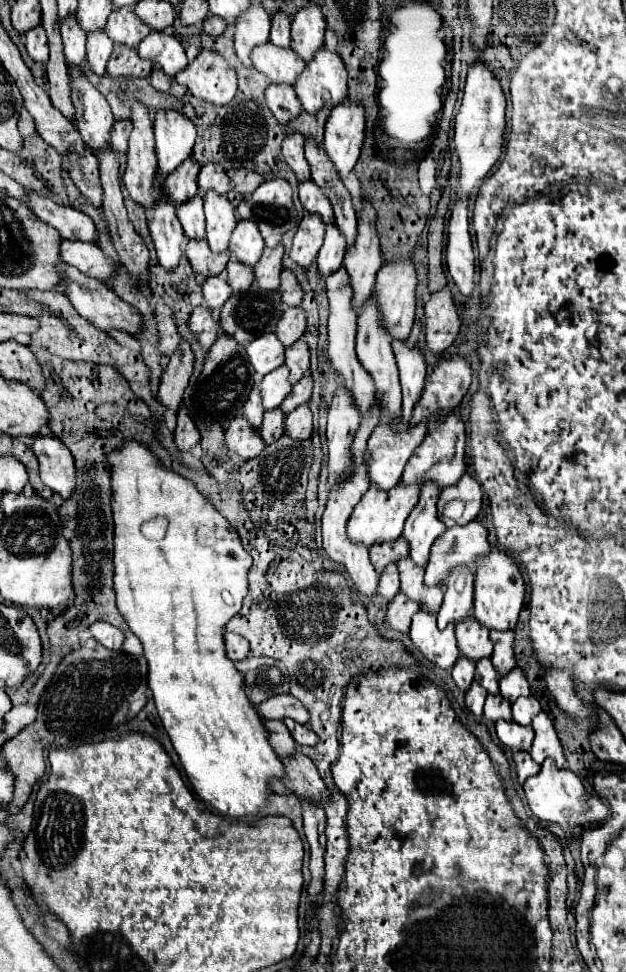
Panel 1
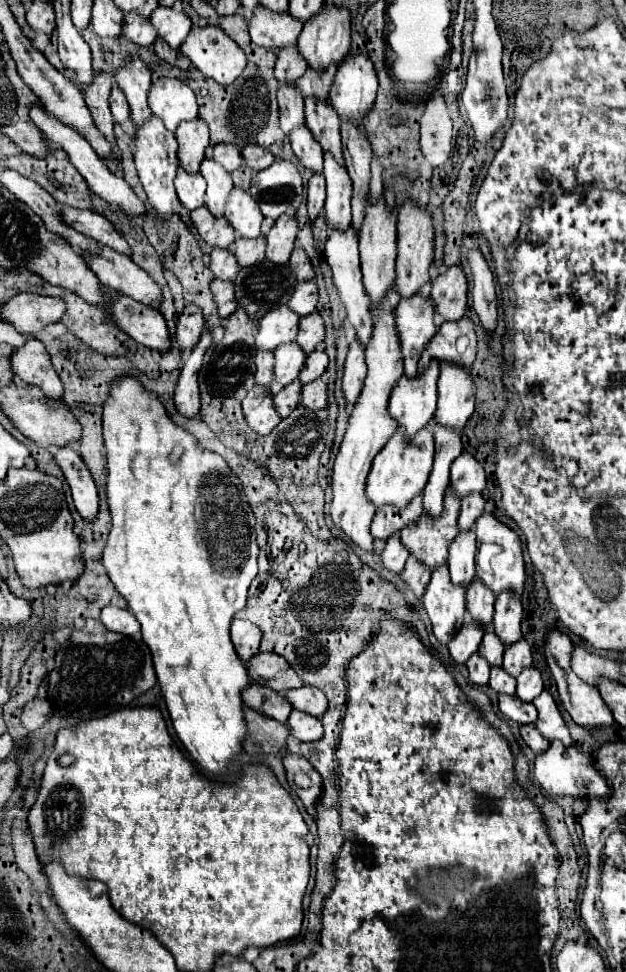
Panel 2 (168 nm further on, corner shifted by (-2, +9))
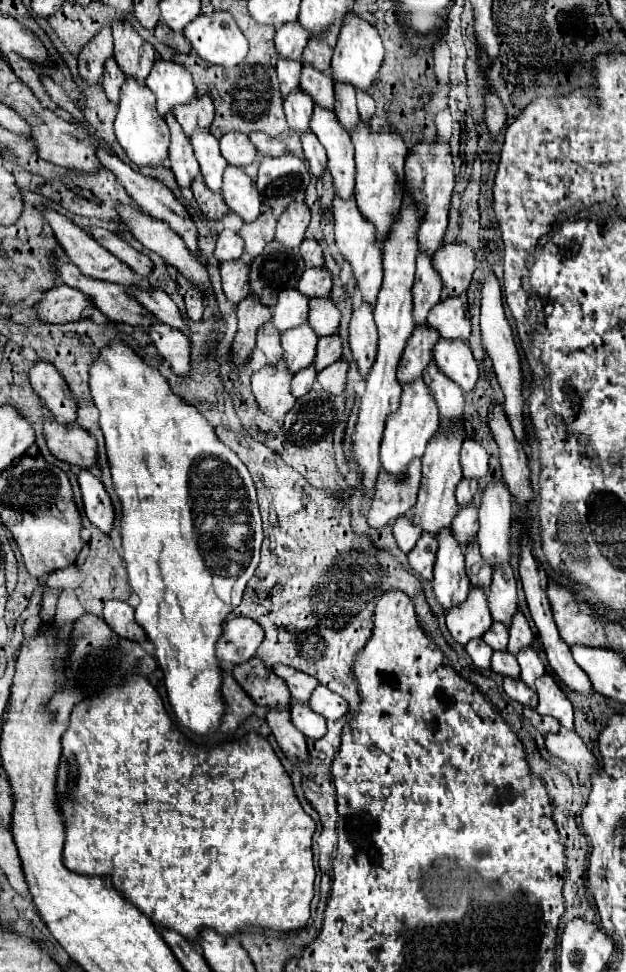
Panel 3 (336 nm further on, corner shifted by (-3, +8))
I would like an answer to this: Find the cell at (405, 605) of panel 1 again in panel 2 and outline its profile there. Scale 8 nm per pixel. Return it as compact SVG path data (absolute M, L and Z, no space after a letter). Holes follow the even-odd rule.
M409 556L407 564L405 564L405 570L401 572L401 580L415 594L415 598L423 596L423 592L429 584L429 578L431 578L429 570L421 562L417 562L413 556Z

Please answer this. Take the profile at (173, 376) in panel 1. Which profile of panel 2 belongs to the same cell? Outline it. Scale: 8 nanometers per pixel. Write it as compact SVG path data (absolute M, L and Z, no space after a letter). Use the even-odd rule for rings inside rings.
M185 306L185 312L177 318L177 344L181 350L181 356L187 356L193 346L197 346L201 334L205 330L203 314L197 306Z

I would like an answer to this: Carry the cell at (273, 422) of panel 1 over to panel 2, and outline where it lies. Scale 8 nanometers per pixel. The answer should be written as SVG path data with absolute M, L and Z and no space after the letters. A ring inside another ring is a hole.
M293 380L289 386L285 386L279 394L273 396L275 410L281 418L287 418L295 410L295 406L299 402L299 394L301 394L301 384L299 384L299 380Z

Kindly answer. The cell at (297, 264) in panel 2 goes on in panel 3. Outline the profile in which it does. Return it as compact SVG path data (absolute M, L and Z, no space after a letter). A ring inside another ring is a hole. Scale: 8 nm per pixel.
M304 239L302 245L300 245L300 253L302 253L306 267L322 267L324 265L322 247L316 239Z

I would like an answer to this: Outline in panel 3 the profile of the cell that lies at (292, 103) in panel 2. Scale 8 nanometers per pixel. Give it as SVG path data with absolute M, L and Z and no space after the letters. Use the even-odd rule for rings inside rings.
M278 59L276 71L278 71L278 81L280 81L280 91L282 91L284 97L292 89L298 87L300 69L302 69L302 63L298 59Z

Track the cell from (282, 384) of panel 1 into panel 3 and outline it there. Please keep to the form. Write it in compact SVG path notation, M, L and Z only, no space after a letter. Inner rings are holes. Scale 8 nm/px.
M304 323L302 327L292 327L282 335L284 361L292 373L308 367L314 361L316 343L318 343L318 335L308 323Z

